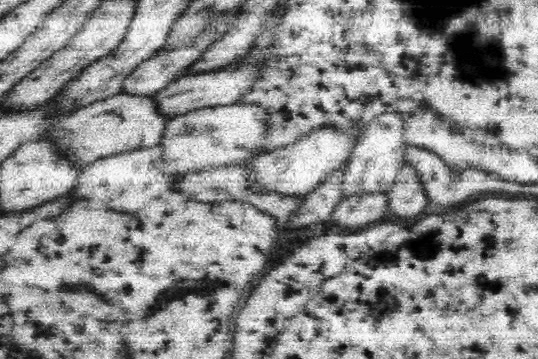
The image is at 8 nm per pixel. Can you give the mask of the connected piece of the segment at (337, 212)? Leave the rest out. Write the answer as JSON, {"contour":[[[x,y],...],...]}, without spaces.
{"contour":[[[362,192],[344,197],[331,213],[331,220],[328,223],[352,227],[352,229],[344,230],[354,230],[364,225],[376,224],[376,221],[380,221],[387,212],[387,192]]]}

